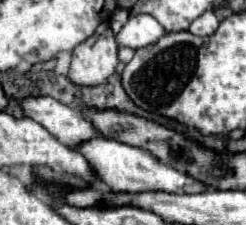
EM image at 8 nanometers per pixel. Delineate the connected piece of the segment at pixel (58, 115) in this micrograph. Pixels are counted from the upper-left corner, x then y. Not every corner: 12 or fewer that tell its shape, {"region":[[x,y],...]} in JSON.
{"region":[[28,96],[28,118],[60,142],[102,136],[80,112],[50,96]]}

